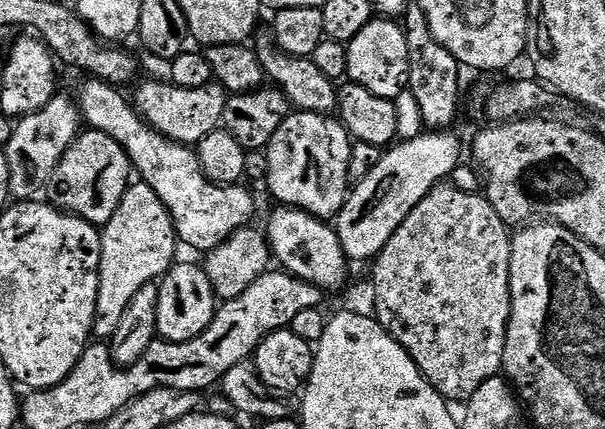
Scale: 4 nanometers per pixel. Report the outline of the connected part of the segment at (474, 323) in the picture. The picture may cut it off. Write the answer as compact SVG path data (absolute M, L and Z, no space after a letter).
M440 184L434 186L423 197L421 204L417 204L417 208L413 208L413 212L409 212L409 216L405 216L401 228L397 228L397 232L393 232L393 236L389 236L389 244L385 244L385 248L381 248L381 252L373 259L375 271L369 275L369 278L377 292L375 318L391 333L393 340L397 340L397 344L401 344L405 348L405 352L409 352L409 356L417 364L417 368L422 372L424 378L435 387L435 391L440 396L447 399L448 403L466 404L473 396L473 392L477 392L477 388L481 388L481 384L485 384L485 380L496 377L502 371L505 336L511 315L509 256L511 255L512 237L512 231L507 223L501 220L501 216L497 216L497 212L487 203L487 199L482 193L470 194L461 192L461 188L456 186Z

